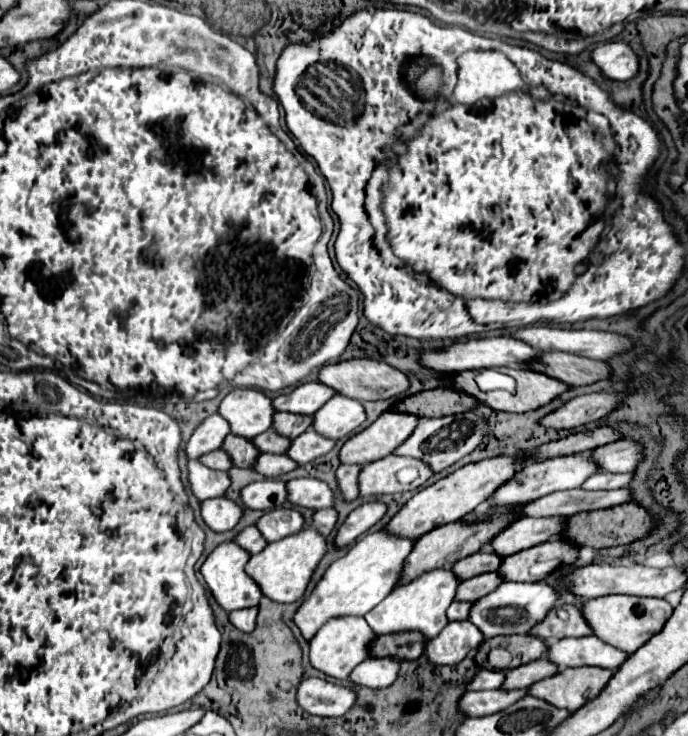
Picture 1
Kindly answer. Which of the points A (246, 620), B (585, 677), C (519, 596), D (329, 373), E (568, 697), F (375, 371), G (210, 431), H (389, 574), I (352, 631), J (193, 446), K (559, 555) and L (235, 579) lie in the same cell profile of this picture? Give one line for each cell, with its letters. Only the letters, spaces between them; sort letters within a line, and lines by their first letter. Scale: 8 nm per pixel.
A
B E
C
D F
G J
H
I
K
L

